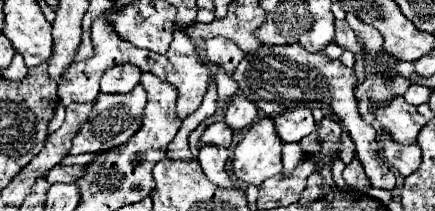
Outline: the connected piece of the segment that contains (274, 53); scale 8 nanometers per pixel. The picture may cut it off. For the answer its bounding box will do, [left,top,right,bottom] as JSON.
[234,44,396,190]

